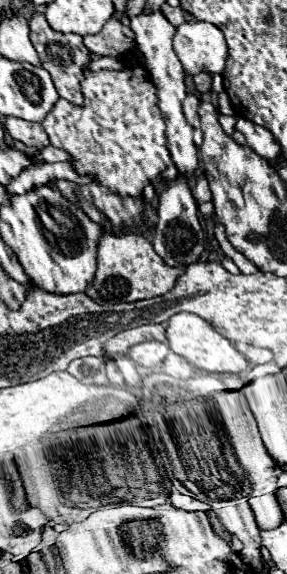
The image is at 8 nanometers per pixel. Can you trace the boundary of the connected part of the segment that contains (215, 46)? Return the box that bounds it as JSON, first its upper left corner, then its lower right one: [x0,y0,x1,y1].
[173,22,229,76]

